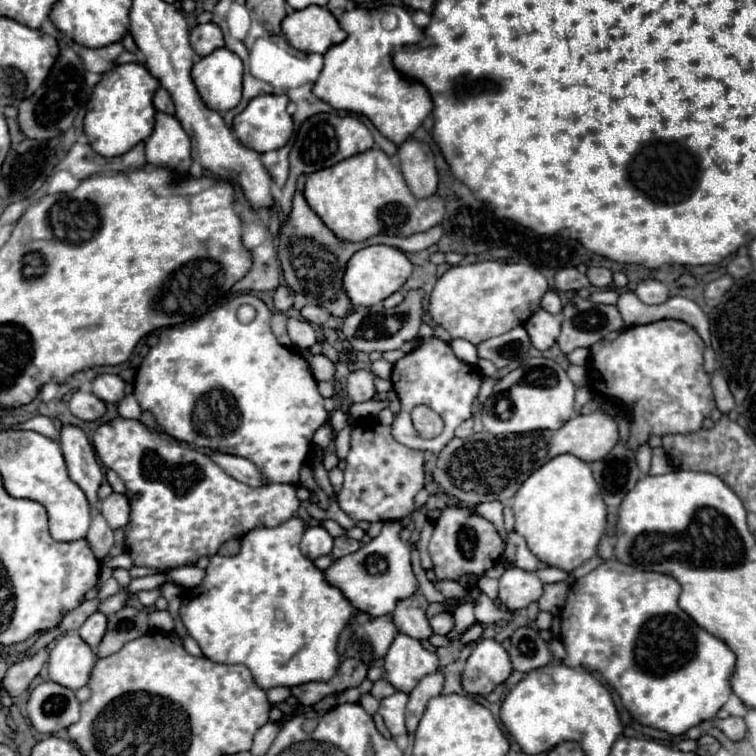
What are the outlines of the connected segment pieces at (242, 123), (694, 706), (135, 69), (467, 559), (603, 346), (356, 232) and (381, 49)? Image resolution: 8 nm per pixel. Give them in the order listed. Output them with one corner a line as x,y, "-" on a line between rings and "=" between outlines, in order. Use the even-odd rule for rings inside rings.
285,94
255,96
247,104
247,108
241,114
237,114
235,120
233,120
233,130
235,130
235,136
239,138
239,142
245,148
255,150
259,154
283,148
289,142
291,134
293,134
293,118
287,112
287,104
289,104
289,98
=
607,560
587,576
575,580
561,610
561,642
567,658
565,666
599,672
619,694
629,714
643,726
669,734
685,734
689,728
715,718
717,710
729,700
729,676
735,654
727,644
697,626
677,604
681,586
675,578
659,572
643,572
619,560
=
129,62
119,64
103,74
103,80
95,86
89,110
83,120
85,134
93,150
101,156
123,156
135,144
147,140
155,128
153,94
159,88
159,80
147,70
145,64
=
465,506
445,508
441,518
435,522
435,530
429,540
429,554
435,564
435,574
445,580
457,580
461,574
483,574
495,566
503,550
505,542
495,526
=
657,320
651,324
639,324
625,328
613,342
597,342
591,346
591,388
607,398
631,406
631,438
629,446
635,450
637,444
649,440
651,434
691,434
701,428
705,416
711,414
715,402
711,392
711,378
703,370
705,344
701,336
683,320
=
371,148
331,168
309,174
303,194
311,210
319,214
325,226
337,238
343,238
347,242
365,242
367,238
377,234
411,236
415,232
425,232
437,226
445,214
445,204
439,196
417,200
407,190
399,168
395,168
389,156
379,148
=
389,4
373,10
355,8
341,16
339,26
347,32
347,40
325,52
325,66
313,86
313,94
335,110
367,116
385,138
399,146
399,142
405,142
419,128
423,118
429,116
433,104
429,92
421,84
401,78
391,62
393,48
421,42
423,30
413,24
411,14
401,6
393,6
393,14
399,20
397,28
385,30
381,18
389,8

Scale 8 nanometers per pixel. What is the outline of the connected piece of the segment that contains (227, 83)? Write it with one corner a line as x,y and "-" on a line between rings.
219,48
199,58
191,70
197,92
207,108
227,112
241,100
243,62
227,48

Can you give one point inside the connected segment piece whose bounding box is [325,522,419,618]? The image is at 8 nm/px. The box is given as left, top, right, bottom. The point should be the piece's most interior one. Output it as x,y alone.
378,575

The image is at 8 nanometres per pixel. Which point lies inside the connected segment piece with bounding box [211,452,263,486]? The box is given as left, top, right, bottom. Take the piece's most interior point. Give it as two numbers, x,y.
239,468

